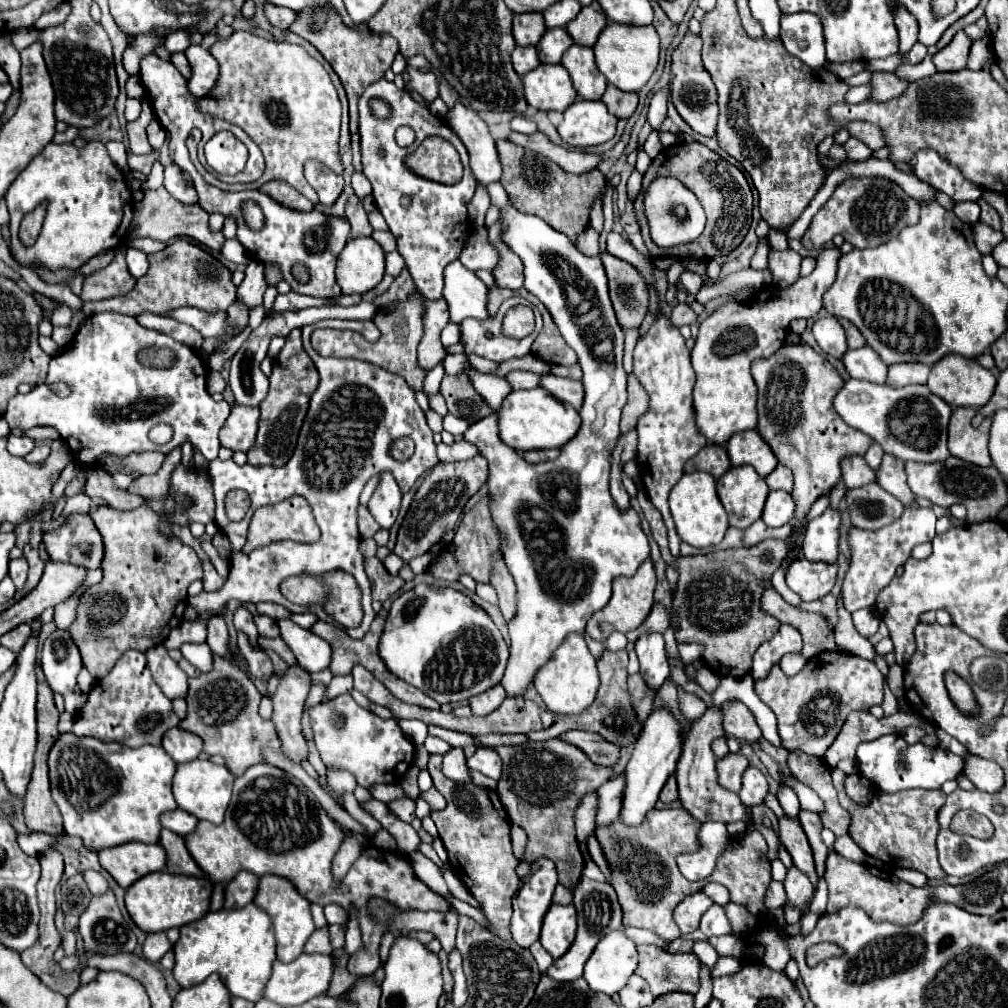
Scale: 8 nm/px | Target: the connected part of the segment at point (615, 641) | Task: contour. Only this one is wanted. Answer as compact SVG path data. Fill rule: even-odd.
M614 632L614 634L610 634L610 638L606 640L606 648L608 650L624 650L626 648L626 636L622 634L622 632Z

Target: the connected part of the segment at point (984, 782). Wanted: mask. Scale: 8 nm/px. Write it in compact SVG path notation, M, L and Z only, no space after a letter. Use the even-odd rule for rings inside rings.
M968 754L964 758L964 774L976 788L986 792L998 792L1004 786L1002 768L996 762L978 758L974 754Z

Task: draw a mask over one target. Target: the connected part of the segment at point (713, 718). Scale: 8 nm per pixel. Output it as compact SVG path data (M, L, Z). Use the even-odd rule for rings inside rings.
M718 706L718 708L708 708L704 712L704 716L698 722L692 724L692 728L688 730L688 736L684 740L682 756L680 756L678 766L676 766L676 780L678 780L678 790L680 790L680 802L686 808L686 812L698 822L706 822L706 820L724 822L724 824L736 822L736 820L746 822L746 810L744 810L738 794L718 786L716 756L712 754L710 744L712 744L714 738L722 738L724 736L722 718L724 718L724 712L722 712L722 706Z

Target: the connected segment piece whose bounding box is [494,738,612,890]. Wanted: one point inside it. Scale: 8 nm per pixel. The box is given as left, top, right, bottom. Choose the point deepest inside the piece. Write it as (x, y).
(541, 783)

